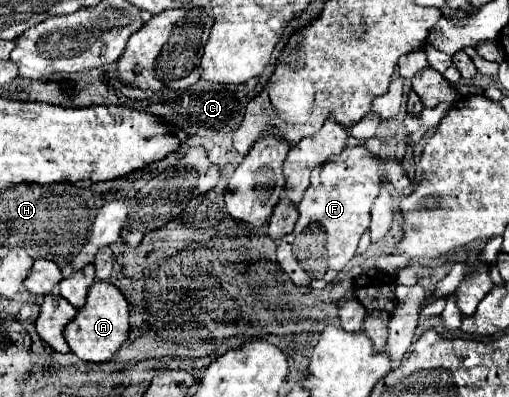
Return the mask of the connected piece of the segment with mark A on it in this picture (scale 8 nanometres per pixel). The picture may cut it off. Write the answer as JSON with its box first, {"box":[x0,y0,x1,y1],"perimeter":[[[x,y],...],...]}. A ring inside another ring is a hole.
{"box":[65,280,129,362],"perimeter":[[[95,280],[91,284],[91,290],[87,290],[87,302],[83,310],[77,310],[73,322],[67,324],[65,340],[81,360],[105,362],[127,340],[127,332],[129,332],[129,304],[123,298],[121,290],[109,280],[107,282]]]}

